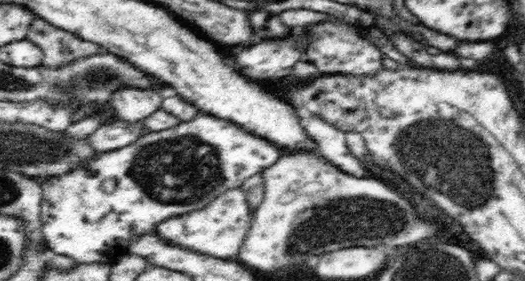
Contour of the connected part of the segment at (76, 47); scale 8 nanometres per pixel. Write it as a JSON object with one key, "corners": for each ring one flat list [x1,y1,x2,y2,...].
{"corners":[[35,18,35,22,29,25,25,38,41,48,43,51,41,65,49,68,62,67,77,59,105,51,103,47,93,42,57,30,41,18]]}

